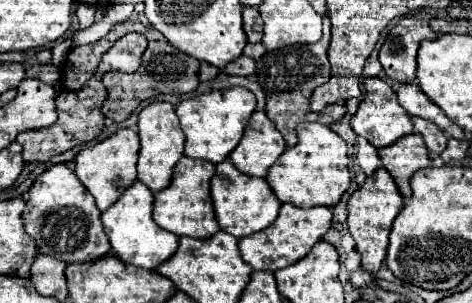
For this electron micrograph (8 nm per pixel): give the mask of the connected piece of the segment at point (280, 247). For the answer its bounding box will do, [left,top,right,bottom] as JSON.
[239,204,331,272]

